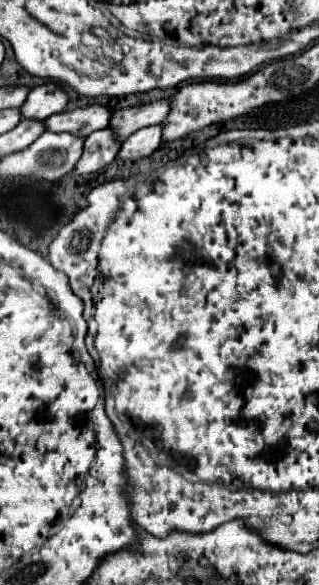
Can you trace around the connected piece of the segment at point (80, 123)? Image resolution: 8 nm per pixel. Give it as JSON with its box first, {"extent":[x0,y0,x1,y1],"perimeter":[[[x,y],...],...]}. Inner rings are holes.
{"extent":[45,105,113,137],"perimeter":[[[87,105],[87,107],[77,107],[71,111],[57,113],[49,119],[45,119],[45,125],[53,133],[73,133],[73,135],[83,135],[87,137],[89,133],[97,129],[109,127],[113,109],[109,105]]]}

